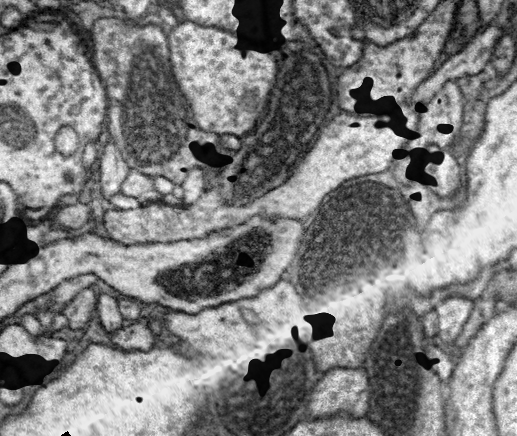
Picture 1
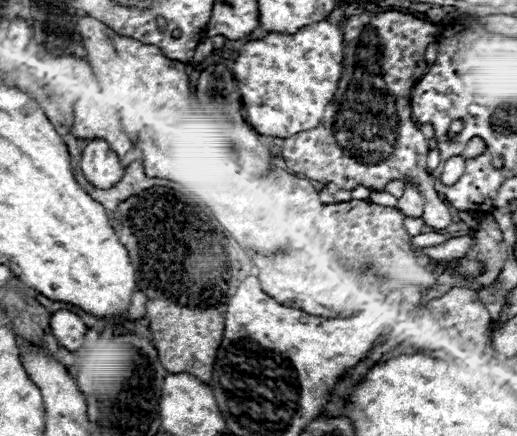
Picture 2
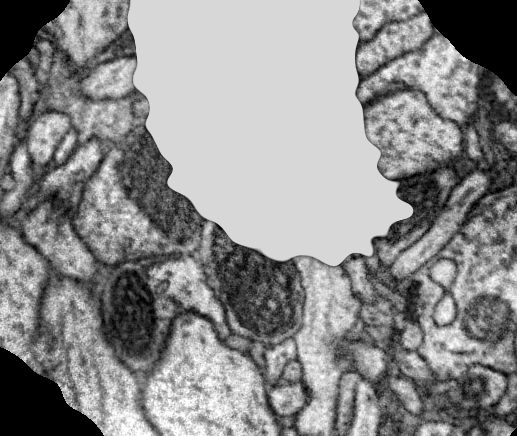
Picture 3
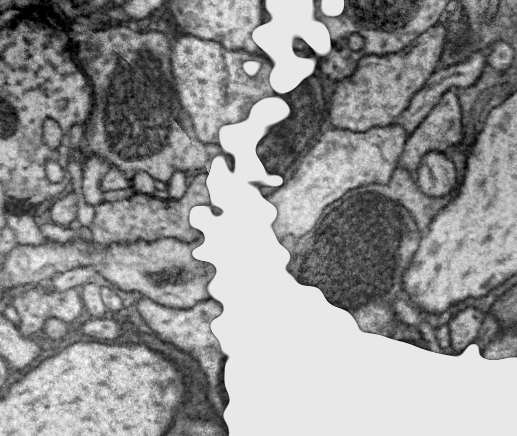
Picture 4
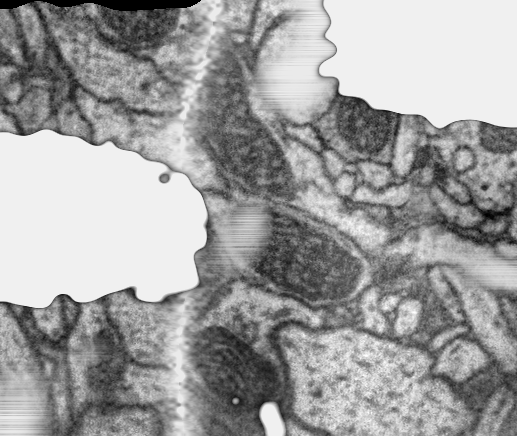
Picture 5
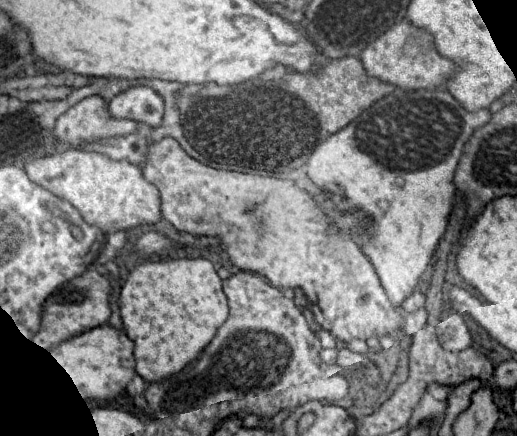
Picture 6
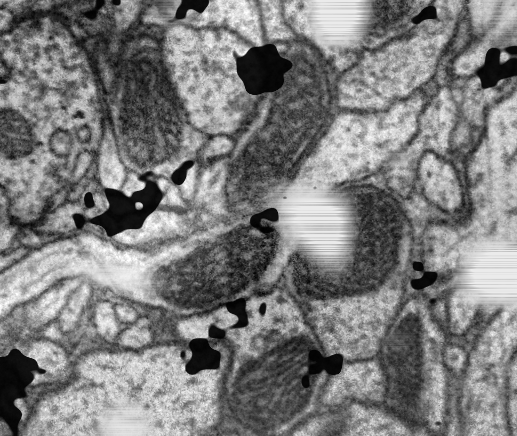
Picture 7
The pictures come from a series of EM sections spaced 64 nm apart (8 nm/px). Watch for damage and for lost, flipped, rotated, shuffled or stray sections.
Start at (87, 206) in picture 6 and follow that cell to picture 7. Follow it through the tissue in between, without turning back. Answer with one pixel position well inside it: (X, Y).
(379, 76)

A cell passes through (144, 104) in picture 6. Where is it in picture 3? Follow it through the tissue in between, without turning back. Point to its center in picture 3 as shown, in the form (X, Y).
(121, 77)

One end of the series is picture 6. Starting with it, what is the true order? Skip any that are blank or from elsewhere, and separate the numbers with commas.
6, 2, 4, 1, 7, 5, 3

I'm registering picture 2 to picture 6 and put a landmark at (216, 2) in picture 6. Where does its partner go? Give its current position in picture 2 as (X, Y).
(54, 278)

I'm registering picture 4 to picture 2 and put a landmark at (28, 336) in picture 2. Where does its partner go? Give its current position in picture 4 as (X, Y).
(503, 340)

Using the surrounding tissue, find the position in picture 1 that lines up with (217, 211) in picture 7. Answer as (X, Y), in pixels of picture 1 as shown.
(223, 208)

